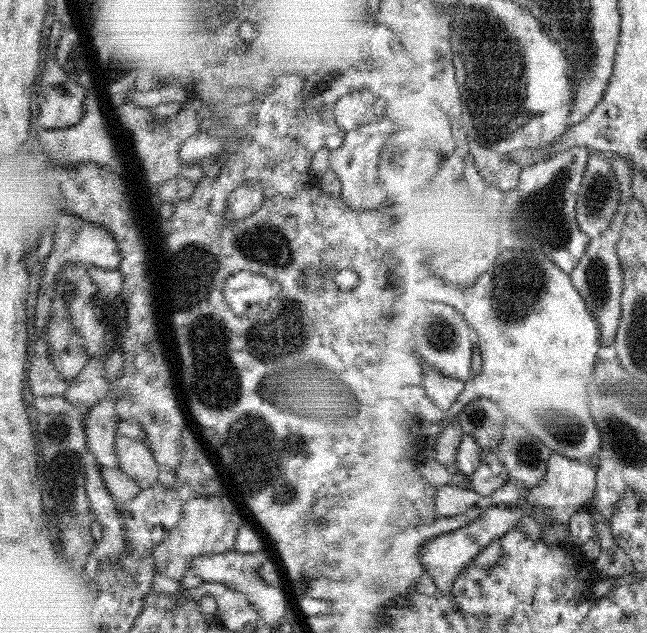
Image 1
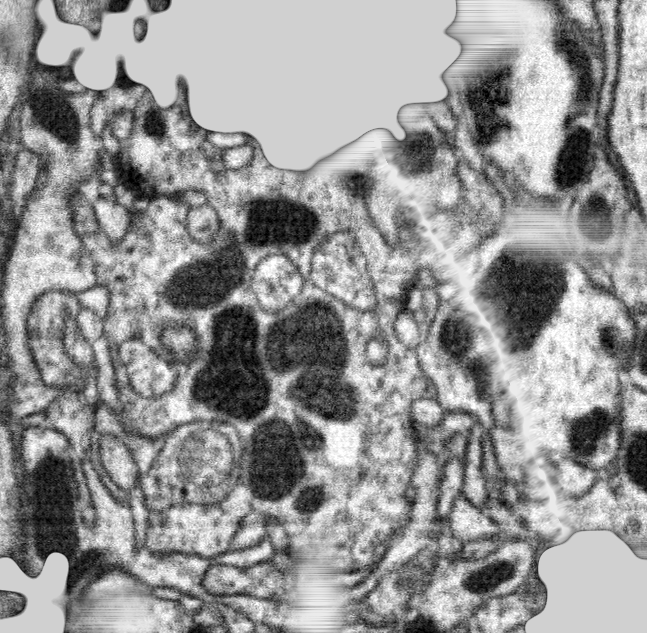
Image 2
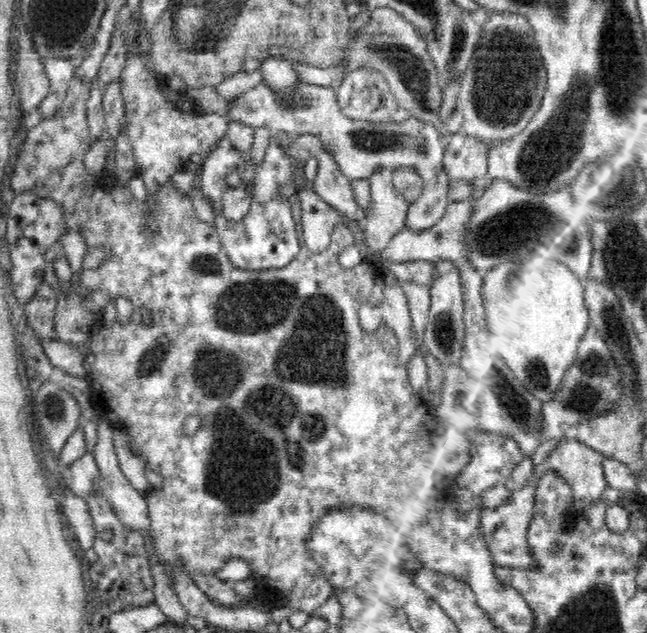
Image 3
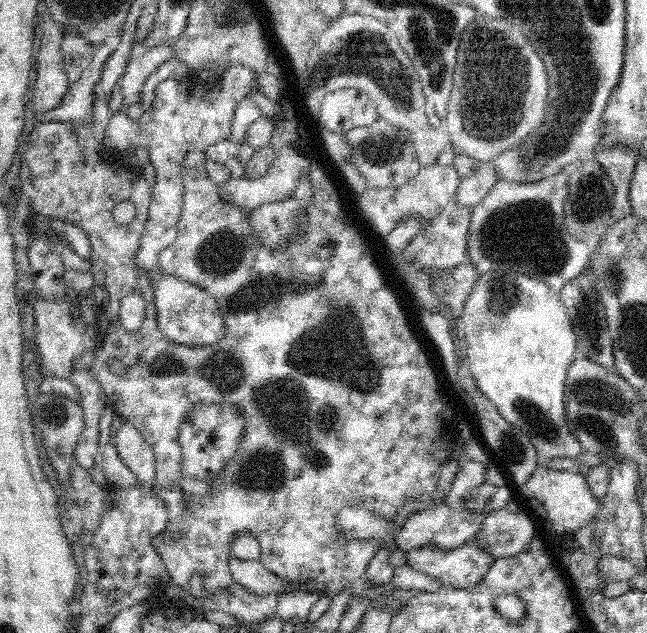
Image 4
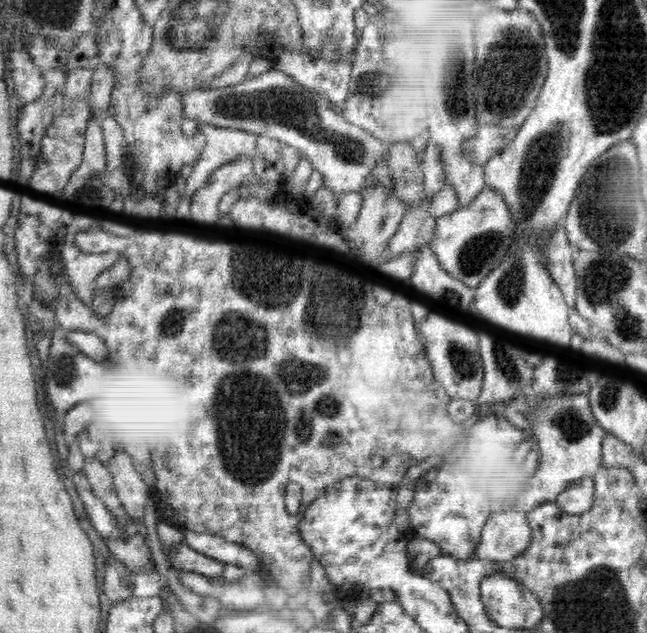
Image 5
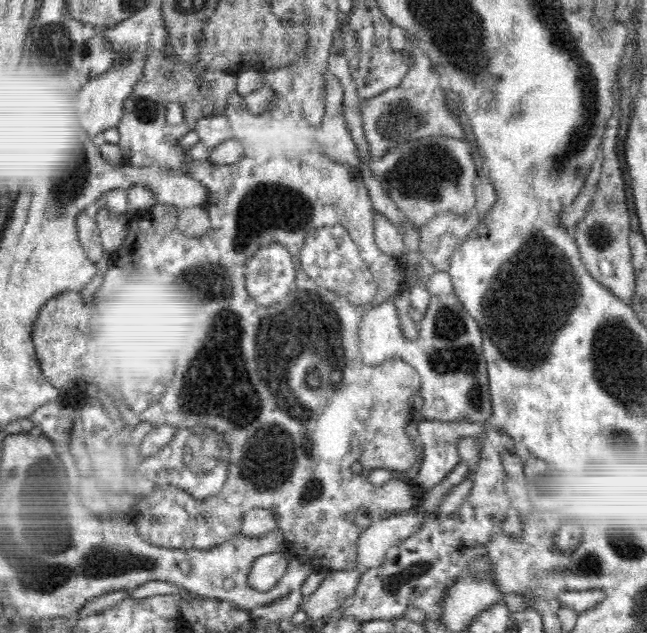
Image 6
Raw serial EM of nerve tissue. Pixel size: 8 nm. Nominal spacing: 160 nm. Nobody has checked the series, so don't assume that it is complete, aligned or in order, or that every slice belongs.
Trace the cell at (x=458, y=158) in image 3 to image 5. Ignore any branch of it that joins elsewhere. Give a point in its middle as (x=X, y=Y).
(x=489, y=141)

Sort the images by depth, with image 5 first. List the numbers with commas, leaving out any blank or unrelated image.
5, 3, 4, 1, 2, 6

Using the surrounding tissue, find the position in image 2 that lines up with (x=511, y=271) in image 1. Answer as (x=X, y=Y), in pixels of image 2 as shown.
(x=514, y=269)

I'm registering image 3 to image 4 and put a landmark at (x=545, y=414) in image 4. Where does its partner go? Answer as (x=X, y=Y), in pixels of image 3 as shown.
(x=565, y=398)

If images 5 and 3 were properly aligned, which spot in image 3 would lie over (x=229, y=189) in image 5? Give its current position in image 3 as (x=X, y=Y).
(x=234, y=171)

